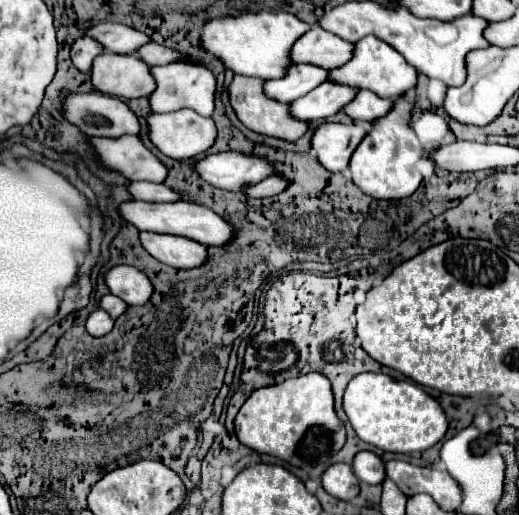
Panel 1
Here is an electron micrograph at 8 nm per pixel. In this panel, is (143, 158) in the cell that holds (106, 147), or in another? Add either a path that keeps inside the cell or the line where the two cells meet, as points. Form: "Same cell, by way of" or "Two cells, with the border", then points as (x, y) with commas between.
Same cell, by way of (135, 163)

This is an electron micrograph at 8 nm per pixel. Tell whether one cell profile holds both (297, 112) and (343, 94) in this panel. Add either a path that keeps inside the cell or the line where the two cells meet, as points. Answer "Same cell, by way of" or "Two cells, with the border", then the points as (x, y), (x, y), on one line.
Same cell, by way of (320, 108)

